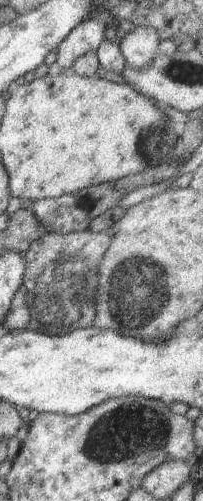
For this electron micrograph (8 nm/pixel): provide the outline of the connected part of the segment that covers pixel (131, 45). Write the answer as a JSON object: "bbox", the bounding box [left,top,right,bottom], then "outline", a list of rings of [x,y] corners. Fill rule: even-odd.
{"bbox":[119,26,161,69],"outline":[[[136,26],[125,33],[119,45],[127,65],[141,69],[160,53],[158,45],[161,42],[155,29],[147,26]]]}

